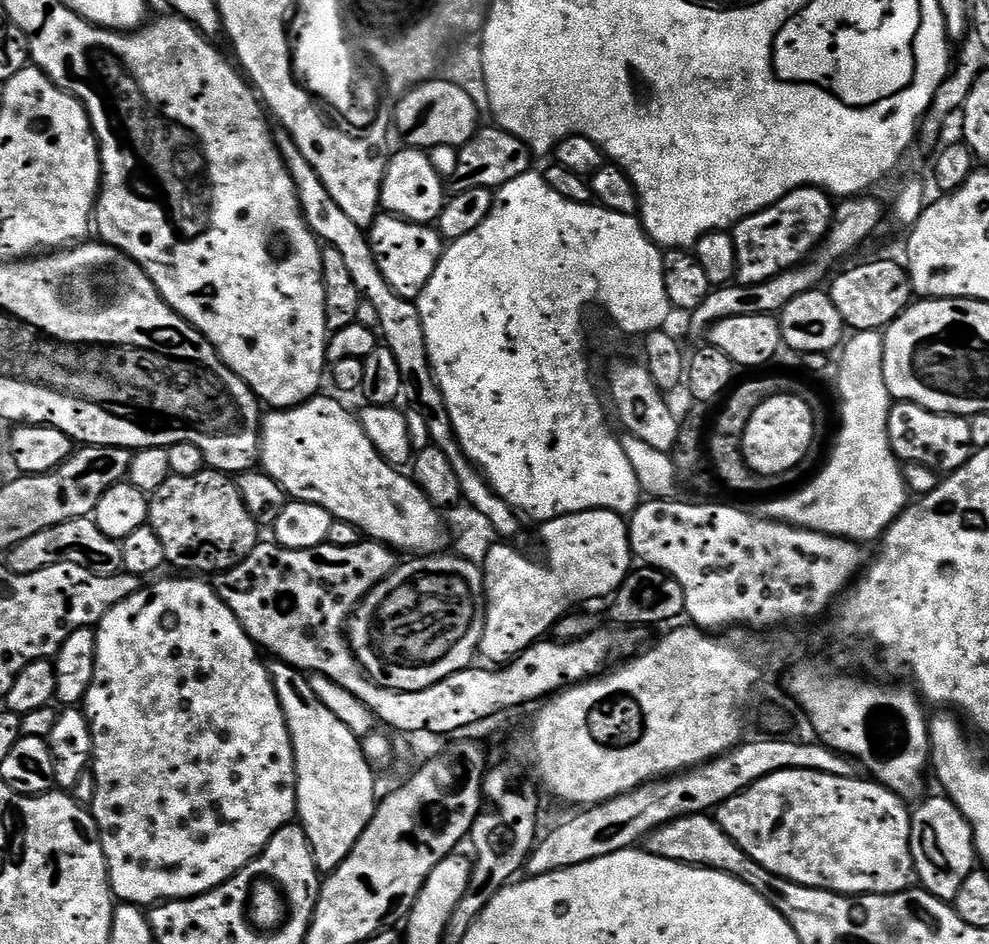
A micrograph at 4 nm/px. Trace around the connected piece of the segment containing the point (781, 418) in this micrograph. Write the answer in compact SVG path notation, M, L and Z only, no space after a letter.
M771 396L758 406L758 410L754 410L742 437L744 457L750 470L763 476L791 473L792 468L798 467L807 458L812 439L816 436L816 420L808 403L803 396Z

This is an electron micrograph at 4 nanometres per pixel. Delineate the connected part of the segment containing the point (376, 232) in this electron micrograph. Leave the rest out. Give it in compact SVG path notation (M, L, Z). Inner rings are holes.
M381 214L376 217L371 228L367 229L366 235L372 247L374 262L378 262L378 270L382 270L382 278L386 278L386 282L390 282L392 289L402 298L413 302L419 300L446 247L439 227L415 224L401 216Z

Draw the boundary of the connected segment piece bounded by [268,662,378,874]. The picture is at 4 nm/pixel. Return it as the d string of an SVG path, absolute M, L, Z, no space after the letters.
M279 662L269 663L268 672L288 723L288 733L292 735L298 823L306 830L306 838L310 838L318 870L327 874L346 862L346 854L354 850L354 842L362 838L362 830L366 830L370 818L374 818L378 795L373 765L364 755L361 737L355 736L322 706L305 673Z

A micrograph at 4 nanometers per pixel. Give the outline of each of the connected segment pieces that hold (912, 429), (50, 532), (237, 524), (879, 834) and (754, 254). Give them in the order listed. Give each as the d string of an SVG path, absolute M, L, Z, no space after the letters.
M893 403L888 415L888 437L897 460L904 464L921 464L938 474L957 472L972 457L970 419L931 412L917 404Z
M92 518L62 522L38 534L30 534L30 538L18 542L10 549L6 559L8 559L7 567L18 574L34 574L46 566L62 562L74 562L78 566L86 566L99 576L113 576L124 567L120 541L102 534L102 530L98 530L95 519Z
M205 470L189 476L166 478L158 490L151 493L148 501L147 527L158 534L162 542L162 550L166 550L166 561L176 568L185 568L188 574L215 574L225 572L238 562L242 562L256 549L258 525L256 519L246 510L246 502L242 502L242 494L238 490L235 479L227 472Z
M782 770L754 782L746 790L722 802L714 812L716 821L758 866L798 882L802 886L839 892L842 896L873 896L907 892L914 884L916 867L912 861L909 805L883 784L871 778L834 778L818 770Z
M799 188L774 202L766 210L738 222L731 229L736 251L738 284L766 282L811 257L834 219L834 200L823 188Z

